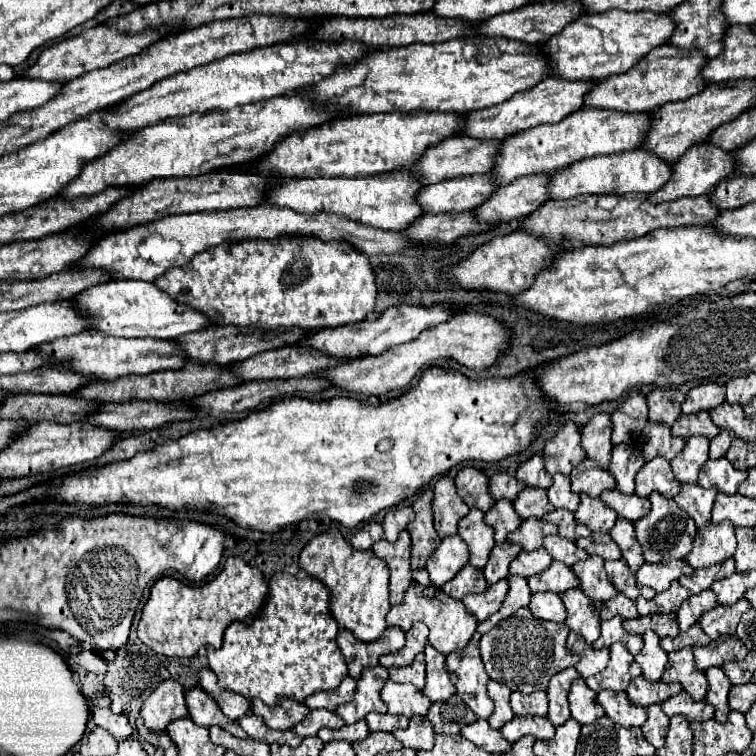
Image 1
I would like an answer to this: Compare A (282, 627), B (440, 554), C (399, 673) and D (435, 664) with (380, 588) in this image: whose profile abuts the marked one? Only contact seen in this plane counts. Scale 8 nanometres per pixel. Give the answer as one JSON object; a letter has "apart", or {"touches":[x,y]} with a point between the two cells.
{"A":{"touches":[329,595]},"B":"apart","C":"apart","D":"apart"}

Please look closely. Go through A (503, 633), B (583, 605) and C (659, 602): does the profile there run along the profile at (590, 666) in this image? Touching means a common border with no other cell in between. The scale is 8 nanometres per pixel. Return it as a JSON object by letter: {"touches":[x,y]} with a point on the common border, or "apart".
{"A":{"touches":[576,659]},"B":{"touches":[584,639]},"C":"apart"}

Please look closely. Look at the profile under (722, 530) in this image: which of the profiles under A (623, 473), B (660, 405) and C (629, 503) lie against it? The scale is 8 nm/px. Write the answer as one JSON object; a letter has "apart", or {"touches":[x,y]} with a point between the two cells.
{"A":"apart","B":"apart","C":"apart"}

